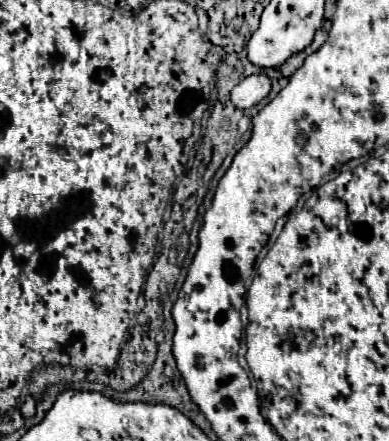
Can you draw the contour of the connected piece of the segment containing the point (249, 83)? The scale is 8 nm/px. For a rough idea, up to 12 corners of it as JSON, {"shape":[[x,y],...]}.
{"shape":[[253,74],[231,90],[239,110],[259,104],[271,90],[269,78]]}

